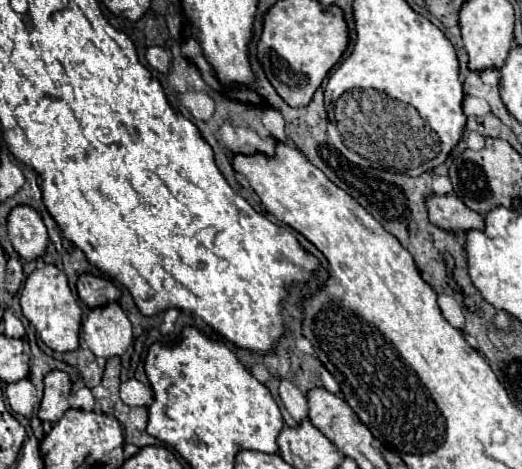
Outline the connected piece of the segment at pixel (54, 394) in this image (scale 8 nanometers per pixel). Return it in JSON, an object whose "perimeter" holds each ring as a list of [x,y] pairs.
{"perimeter":[[[51,371],[45,377],[45,395],[37,417],[41,421],[59,421],[61,415],[69,409],[69,393],[71,393],[71,379],[63,371]]]}

